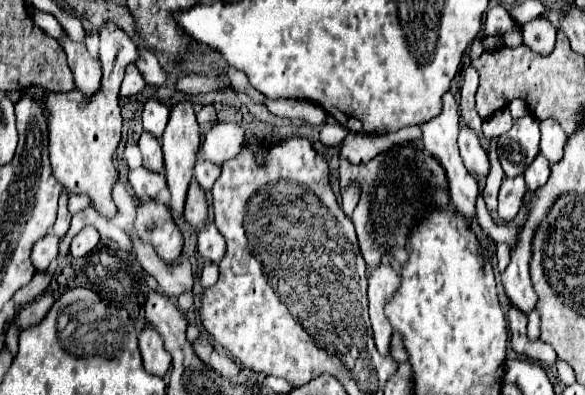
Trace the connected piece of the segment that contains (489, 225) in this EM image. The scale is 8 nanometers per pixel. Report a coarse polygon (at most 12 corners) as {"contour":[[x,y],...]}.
{"contour":[[481,191],[475,209],[483,232],[515,249],[515,223],[519,215],[494,223]]}

